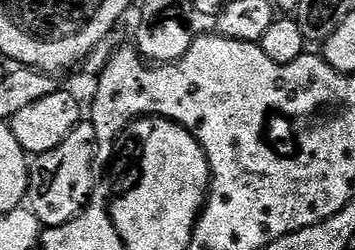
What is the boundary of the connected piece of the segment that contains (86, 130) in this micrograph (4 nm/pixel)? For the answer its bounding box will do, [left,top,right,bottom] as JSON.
[25,122,96,229]

